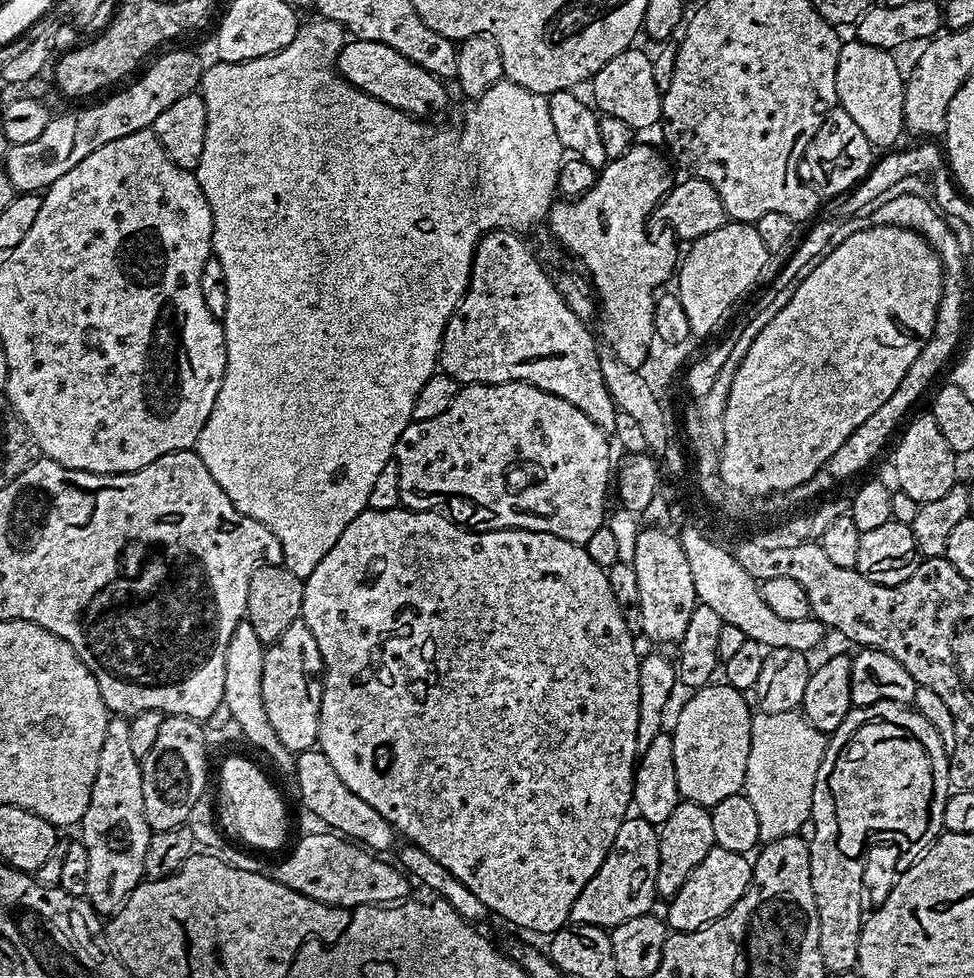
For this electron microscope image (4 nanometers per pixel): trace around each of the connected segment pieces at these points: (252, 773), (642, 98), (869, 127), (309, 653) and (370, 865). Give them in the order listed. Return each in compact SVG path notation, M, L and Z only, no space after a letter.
M228 756L220 764L220 788L228 799L236 832L252 848L272 852L284 844L288 836L288 808L272 780L252 760L244 756Z
M639 46L627 48L622 54L610 58L602 70L590 81L592 96L596 99L595 107L605 116L613 116L633 130L652 128L662 120L662 94L654 82L652 56L644 53Z
M855 38L841 43L836 67L836 98L839 107L853 120L855 131L865 141L868 140L880 150L888 150L900 135L905 135L904 126L904 81L905 73L900 73L891 51L864 45Z
M303 619L286 626L286 634L267 645L262 662L262 703L274 731L286 750L293 754L315 749L320 735L320 699L326 691L322 683L324 663Z
M320 830L324 832L312 832L309 834L309 836L304 836L301 838L300 841L296 844L296 849L293 850L292 856L288 856L285 858L284 861L281 862L280 865L277 866L276 869L271 869L271 876L274 880L282 882L284 886L289 886L290 889L294 890L296 893L300 894L306 894L307 897L314 898L316 901L322 901L324 904L332 904L332 905L338 905L340 907L347 907L347 908L353 908L353 907L360 907L363 904L392 904L396 901L405 899L407 896L405 896L409 890L410 886L412 886L411 881L409 880L409 877L402 873L395 863L387 864L387 859L381 858L379 855L373 854L371 851L365 850L361 845L339 835L339 834L333 834L331 831L328 830Z

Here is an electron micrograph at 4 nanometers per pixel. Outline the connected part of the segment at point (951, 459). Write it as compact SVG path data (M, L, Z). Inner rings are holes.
M931 414L920 416L904 433L899 433L900 441L896 444L896 453L892 456L892 468L896 471L895 487L899 491L910 494L916 504L934 502L934 498L942 498L958 482L956 476L957 453L946 446L946 438L942 438L942 430L934 422Z

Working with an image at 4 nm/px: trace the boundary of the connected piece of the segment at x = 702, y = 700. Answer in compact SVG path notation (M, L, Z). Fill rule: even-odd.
M713 682L707 684L705 688L697 688L691 693L692 696L680 708L680 713L676 716L676 729L671 729L670 735L674 742L674 770L678 770L678 790L681 797L686 800L693 800L696 804L711 806L722 802L722 798L730 798L737 795L744 787L744 775L746 774L746 766L748 765L748 755L750 754L750 738L752 737L752 717L753 713L748 712L748 704L745 693L740 692L736 688L730 687L723 682Z

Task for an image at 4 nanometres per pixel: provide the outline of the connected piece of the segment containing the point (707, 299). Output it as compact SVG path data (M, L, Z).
M726 222L718 226L718 230L710 230L710 234L702 234L702 238L691 241L689 250L678 264L678 280L680 288L678 295L683 308L686 309L686 318L690 318L692 336L708 336L720 324L720 319L732 308L732 303L739 296L744 296L752 288L752 283L764 272L770 260L770 253L766 246L762 246L762 238L758 238L758 230L752 222Z

